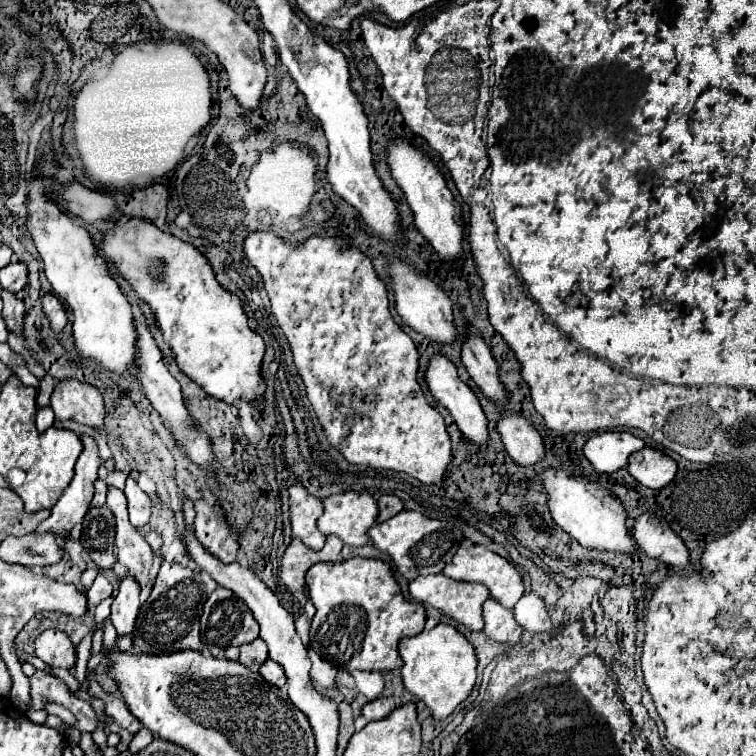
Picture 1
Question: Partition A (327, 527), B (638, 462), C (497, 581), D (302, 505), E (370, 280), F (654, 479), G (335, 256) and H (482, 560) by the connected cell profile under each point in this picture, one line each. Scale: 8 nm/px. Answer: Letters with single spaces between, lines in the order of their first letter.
A
B F
C H
D
E G

